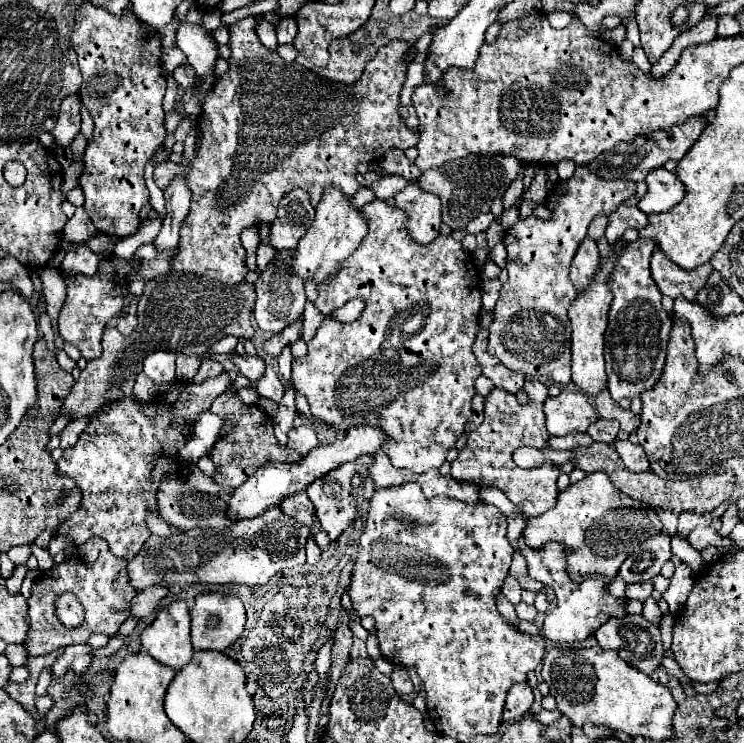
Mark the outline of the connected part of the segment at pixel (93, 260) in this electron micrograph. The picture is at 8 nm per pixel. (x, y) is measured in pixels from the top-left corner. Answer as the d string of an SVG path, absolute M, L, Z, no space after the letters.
M74 244L66 250L66 258L58 270L62 276L70 276L72 272L84 274L84 276L94 276L98 270L98 264L100 264L98 254L94 254L90 248L82 246L82 244Z

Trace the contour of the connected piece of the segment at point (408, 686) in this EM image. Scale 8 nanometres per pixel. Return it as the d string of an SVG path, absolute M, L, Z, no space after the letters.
M406 668L394 670L394 672L390 674L390 678L392 678L392 686L394 686L394 690L396 690L398 694L410 694L410 692L414 692L414 684L412 684L412 680L408 678L408 670L406 670Z

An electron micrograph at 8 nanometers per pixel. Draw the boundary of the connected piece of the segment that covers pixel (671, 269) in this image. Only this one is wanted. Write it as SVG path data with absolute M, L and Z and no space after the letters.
M654 250L652 260L650 260L650 272L652 272L652 278L658 286L658 290L664 296L670 296L670 298L684 296L688 300L694 300L696 292L704 286L708 272L712 272L712 266L702 264L696 270L684 270L678 264L674 264L672 260L668 260L668 256L664 256L664 252Z

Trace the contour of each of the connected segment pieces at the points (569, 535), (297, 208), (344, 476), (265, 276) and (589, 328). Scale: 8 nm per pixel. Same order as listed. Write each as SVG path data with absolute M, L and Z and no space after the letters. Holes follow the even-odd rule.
M596 472L558 492L558 502L552 510L534 516L526 522L524 538L526 544L530 544L532 548L540 548L540 544L548 540L564 542L568 548L568 576L572 580L586 574L600 574L612 580L620 564L628 558L628 554L638 544L662 530L658 512L654 508L652 512L646 510L650 508L646 508L640 500L634 500L628 494L618 492L604 472ZM612 508L628 508L628 516L608 516Z
M302 188L290 190L278 204L278 216L270 224L270 244L276 250L294 250L300 236L314 220L314 206L310 204L310 194Z
M346 462L308 484L308 498L314 504L320 526L334 542L356 516L356 496L352 494L354 464Z
M276 252L276 260L268 264L264 272L260 272L256 286L256 304L254 304L254 318L258 326L266 332L282 332L286 326L302 318L306 294L304 294L304 282L296 280L292 272L288 272L288 256L292 252Z
M618 240L614 244L614 256L610 260L600 262L600 272L596 272L596 280L592 282L592 288L588 292L582 292L576 296L572 302L572 308L568 312L568 318L572 322L572 382L588 396L596 396L606 388L606 372L604 372L604 332L606 332L606 322L608 322L608 310L612 302L612 294L606 286L608 274L614 268L616 260L616 250L624 242Z

